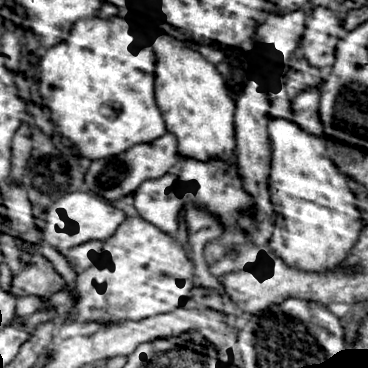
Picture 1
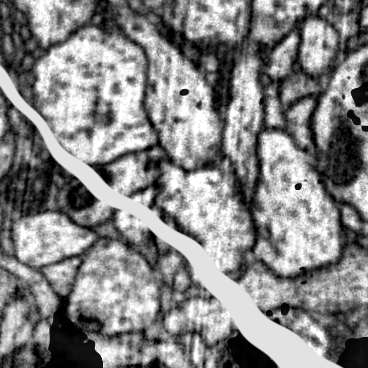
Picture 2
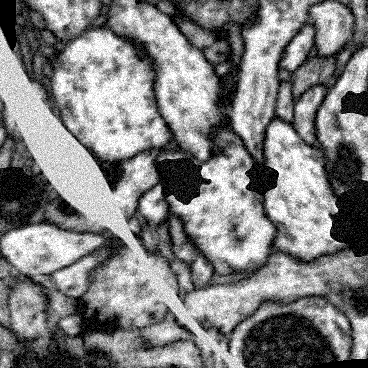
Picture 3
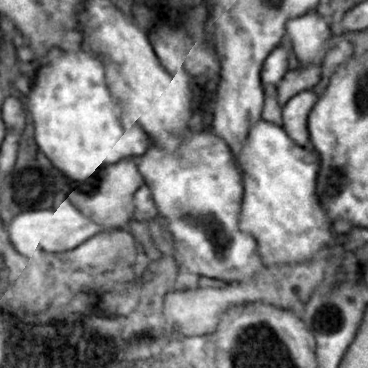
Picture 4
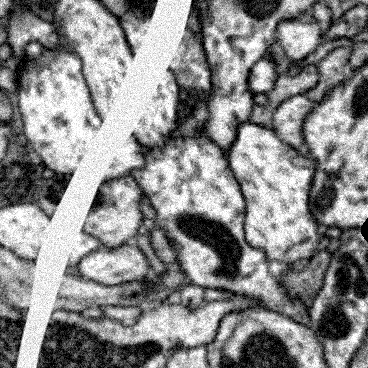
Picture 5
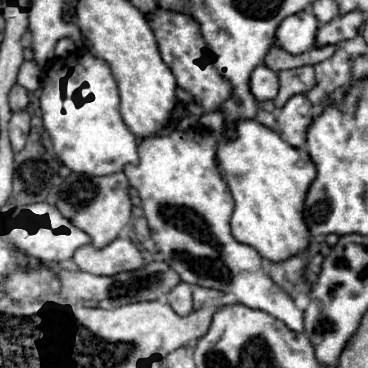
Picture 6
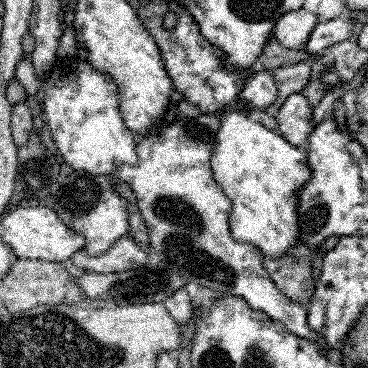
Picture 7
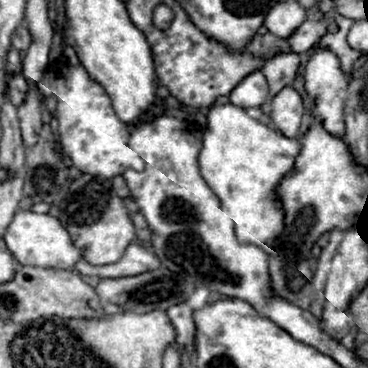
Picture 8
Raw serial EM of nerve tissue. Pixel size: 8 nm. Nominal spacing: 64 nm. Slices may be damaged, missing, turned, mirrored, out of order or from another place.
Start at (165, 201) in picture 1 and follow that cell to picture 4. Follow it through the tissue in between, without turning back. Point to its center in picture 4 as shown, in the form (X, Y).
(144, 201)

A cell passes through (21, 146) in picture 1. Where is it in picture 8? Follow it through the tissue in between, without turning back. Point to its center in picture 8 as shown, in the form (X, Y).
(30, 116)

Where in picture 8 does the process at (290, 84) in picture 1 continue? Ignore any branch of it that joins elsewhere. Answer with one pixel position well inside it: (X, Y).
(281, 72)

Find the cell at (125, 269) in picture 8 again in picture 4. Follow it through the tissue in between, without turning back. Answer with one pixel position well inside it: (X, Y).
(98, 255)

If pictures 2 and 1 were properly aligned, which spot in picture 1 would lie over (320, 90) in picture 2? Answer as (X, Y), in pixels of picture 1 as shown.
(324, 74)

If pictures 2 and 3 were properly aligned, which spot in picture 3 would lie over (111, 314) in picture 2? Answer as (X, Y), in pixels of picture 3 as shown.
(120, 314)

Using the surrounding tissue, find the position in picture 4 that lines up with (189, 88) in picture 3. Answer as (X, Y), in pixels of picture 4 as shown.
(171, 96)

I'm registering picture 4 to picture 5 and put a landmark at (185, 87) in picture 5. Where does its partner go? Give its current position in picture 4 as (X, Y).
(192, 78)

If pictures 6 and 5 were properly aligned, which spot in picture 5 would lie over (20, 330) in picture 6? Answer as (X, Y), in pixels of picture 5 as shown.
(8, 333)

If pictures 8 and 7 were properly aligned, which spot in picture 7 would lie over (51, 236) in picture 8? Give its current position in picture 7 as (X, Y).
(44, 231)

